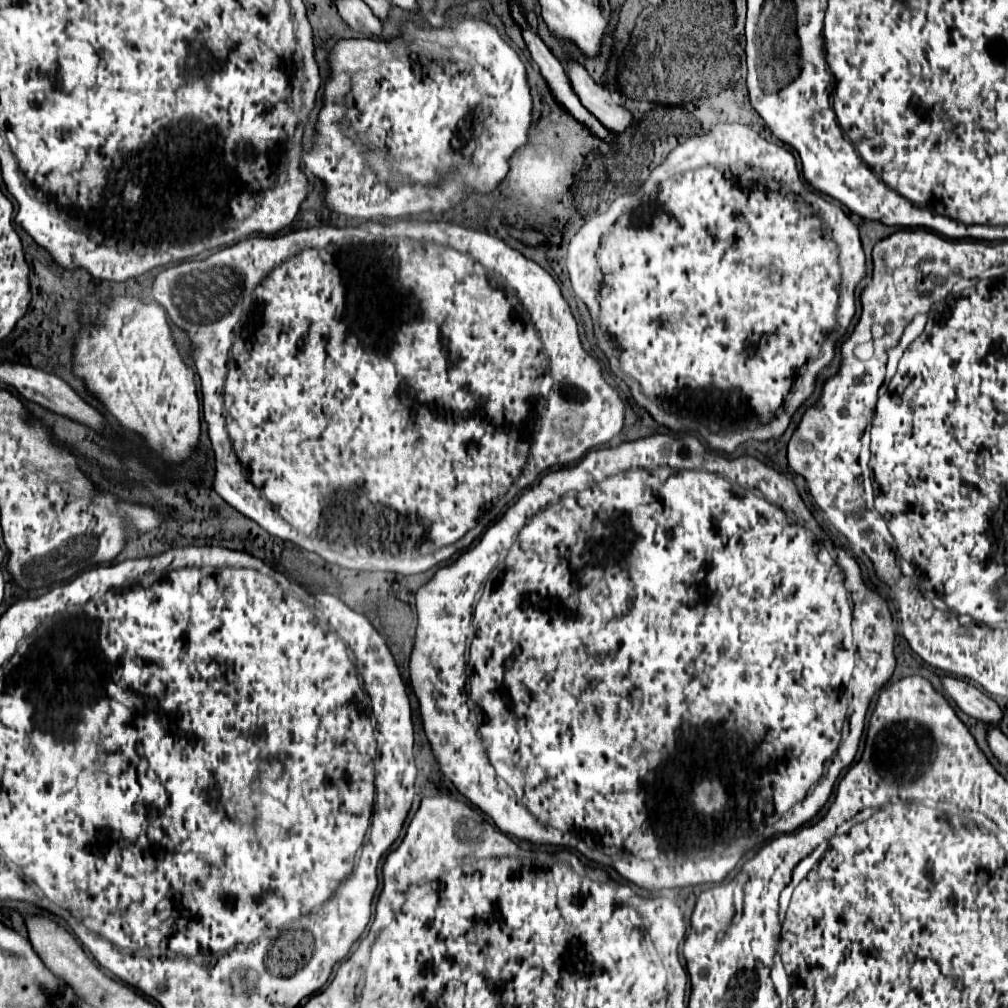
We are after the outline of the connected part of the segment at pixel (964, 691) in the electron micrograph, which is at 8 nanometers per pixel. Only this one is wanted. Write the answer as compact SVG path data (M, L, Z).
M943 677L941 681L943 681L945 691L961 707L961 711L965 711L967 715L971 715L987 725L999 725L999 721L1003 719L1003 711L991 697L987 697L985 693L981 693L977 687L973 687L971 683L967 683L963 679Z

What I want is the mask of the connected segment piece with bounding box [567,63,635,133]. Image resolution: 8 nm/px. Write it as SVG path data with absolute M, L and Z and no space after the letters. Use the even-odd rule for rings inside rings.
M567 63L567 75L573 83L573 89L577 91L581 103L613 133L621 133L621 129L629 129L635 119L629 109L621 107L619 103L613 101L611 93L597 85L589 73L577 65L577 63Z

